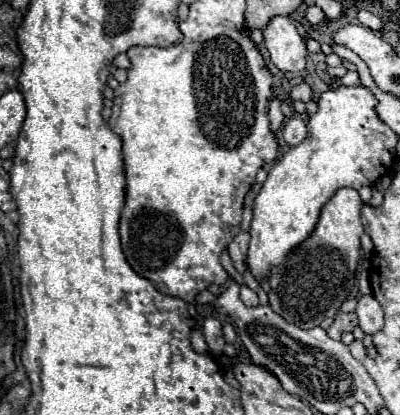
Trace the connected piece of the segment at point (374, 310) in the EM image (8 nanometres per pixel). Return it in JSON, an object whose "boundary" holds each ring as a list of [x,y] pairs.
{"boundary":[[[372,294],[360,296],[358,306],[356,306],[356,316],[358,316],[360,328],[366,334],[376,334],[384,326],[384,312]]]}

